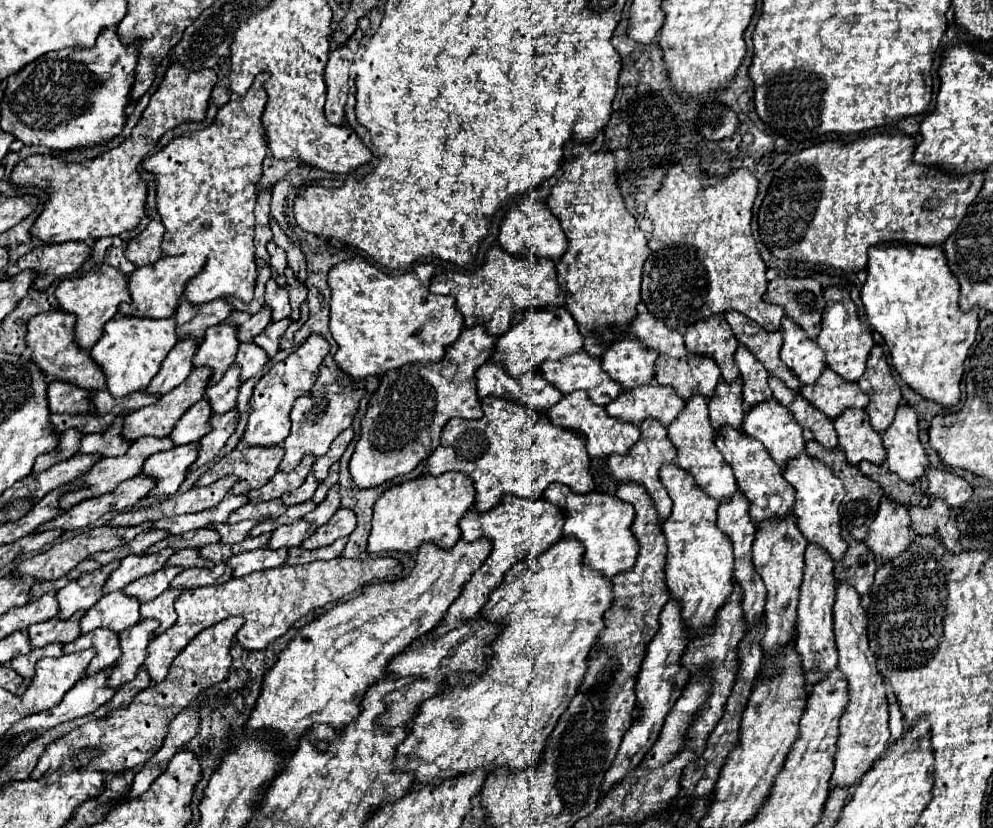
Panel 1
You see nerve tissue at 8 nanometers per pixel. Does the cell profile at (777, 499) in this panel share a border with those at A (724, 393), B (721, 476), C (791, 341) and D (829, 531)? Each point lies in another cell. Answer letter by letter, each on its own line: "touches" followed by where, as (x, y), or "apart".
A: touches (730, 426)
B: touches (725, 459)
C: apart
D: touches (792, 486)

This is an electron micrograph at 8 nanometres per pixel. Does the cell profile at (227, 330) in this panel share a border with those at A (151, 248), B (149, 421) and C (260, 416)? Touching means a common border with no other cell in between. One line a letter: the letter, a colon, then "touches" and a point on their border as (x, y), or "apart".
A: apart
B: touches (208, 368)
C: apart

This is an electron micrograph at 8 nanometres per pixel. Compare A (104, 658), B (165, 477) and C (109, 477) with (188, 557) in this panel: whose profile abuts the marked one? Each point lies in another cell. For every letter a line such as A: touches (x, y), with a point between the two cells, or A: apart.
A: apart
B: apart
C: apart

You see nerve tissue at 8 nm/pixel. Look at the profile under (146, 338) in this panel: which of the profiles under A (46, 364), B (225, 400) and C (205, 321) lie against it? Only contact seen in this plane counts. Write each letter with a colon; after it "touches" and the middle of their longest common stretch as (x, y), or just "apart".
A: touches (100, 368)
B: apart
C: touches (175, 328)

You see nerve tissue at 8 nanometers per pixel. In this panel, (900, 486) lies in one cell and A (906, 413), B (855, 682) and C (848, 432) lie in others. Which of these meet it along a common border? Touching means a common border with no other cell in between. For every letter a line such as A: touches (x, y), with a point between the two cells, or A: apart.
A: touches (898, 476)
B: apart
C: touches (870, 461)

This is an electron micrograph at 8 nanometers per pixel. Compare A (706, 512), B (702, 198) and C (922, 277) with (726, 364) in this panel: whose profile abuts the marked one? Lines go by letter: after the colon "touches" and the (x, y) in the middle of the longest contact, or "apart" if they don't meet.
A: apart
B: touches (702, 319)
C: apart

